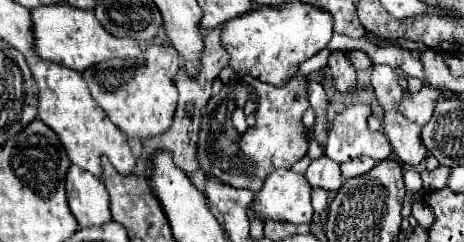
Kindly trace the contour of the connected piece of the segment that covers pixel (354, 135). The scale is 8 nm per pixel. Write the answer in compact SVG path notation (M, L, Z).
M366 104L348 106L342 114L338 114L328 130L326 156L338 164L358 156L370 156L376 162L390 158L392 150L386 136L382 132L368 130L368 116L370 106Z

